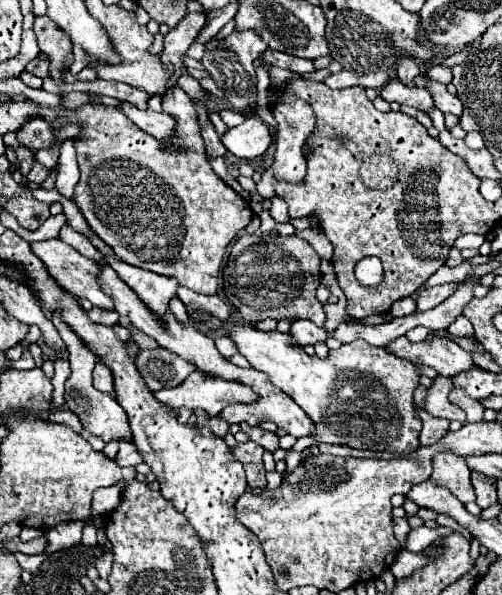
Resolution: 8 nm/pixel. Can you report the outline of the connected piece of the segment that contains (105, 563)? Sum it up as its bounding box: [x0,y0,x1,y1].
[96,552,113,579]

